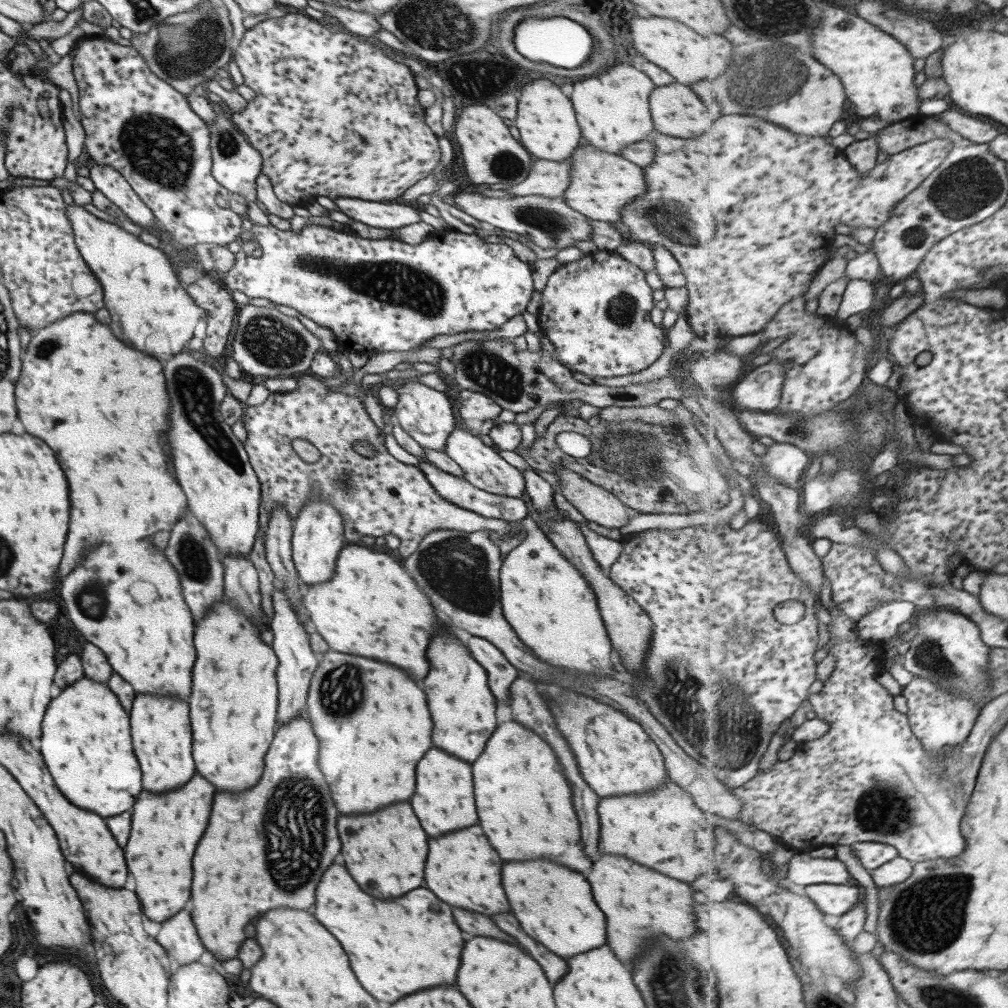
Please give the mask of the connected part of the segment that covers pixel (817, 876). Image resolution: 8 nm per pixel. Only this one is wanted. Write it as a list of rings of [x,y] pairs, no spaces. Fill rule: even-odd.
[[[796,851],[788,862],[787,878],[803,888],[812,884],[847,884],[853,876],[837,857],[815,858],[807,851]]]

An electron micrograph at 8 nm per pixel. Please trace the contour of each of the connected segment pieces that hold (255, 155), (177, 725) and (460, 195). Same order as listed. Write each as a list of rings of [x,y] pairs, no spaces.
[[[214,105],[215,123],[207,125],[209,130],[209,151],[211,151],[211,176],[229,194],[239,194],[248,203],[256,200],[255,180],[261,168],[261,155],[238,132],[230,122],[228,111],[223,106]]]
[[[136,694],[128,712],[133,754],[141,770],[141,788],[163,794],[181,788],[196,772],[191,756],[188,702],[171,696]]]
[[[455,190],[453,201],[457,208],[478,220],[480,224],[491,224],[495,228],[514,232],[519,238],[526,238],[539,248],[567,248],[575,242],[583,242],[591,236],[591,225],[585,215],[573,211],[563,200],[563,195],[547,192],[541,195],[492,198],[477,192]]]

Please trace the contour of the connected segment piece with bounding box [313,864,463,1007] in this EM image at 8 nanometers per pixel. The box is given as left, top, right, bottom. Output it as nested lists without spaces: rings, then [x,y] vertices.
[[[331,864],[321,876],[321,882],[317,884],[313,914],[327,932],[333,930],[333,938],[341,944],[341,948],[345,946],[345,954],[349,956],[350,968],[357,982],[375,1001],[380,1004],[383,1002],[383,1007],[394,1004],[395,1000],[413,992],[455,982],[463,936],[461,930],[453,924],[451,908],[439,902],[429,890],[415,888],[397,900],[375,900],[361,892],[357,884],[353,884],[351,876],[345,872],[343,866]]]

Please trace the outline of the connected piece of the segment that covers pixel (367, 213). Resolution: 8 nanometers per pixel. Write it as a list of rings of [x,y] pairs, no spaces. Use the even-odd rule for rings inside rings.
[[[335,198],[333,202],[339,211],[350,218],[351,222],[362,222],[373,228],[391,230],[420,221],[417,208],[403,202],[376,203],[358,198]]]

